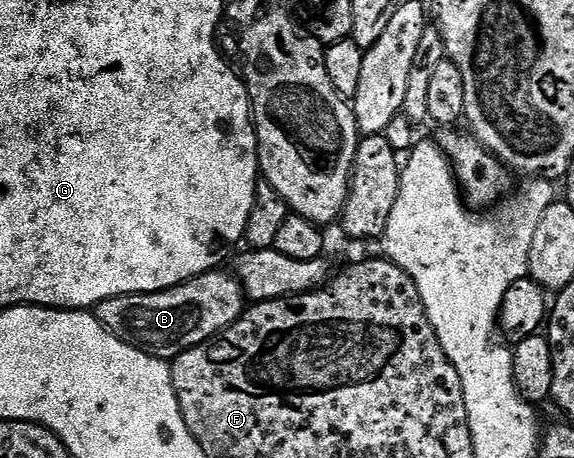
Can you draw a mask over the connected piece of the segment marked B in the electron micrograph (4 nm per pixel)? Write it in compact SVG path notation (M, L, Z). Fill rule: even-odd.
M220 268L209 270L207 274L200 274L169 290L103 298L94 307L96 319L123 342L139 346L155 358L171 360L216 334L221 334L243 316L246 309L244 290L235 273L223 274L222 271Z

